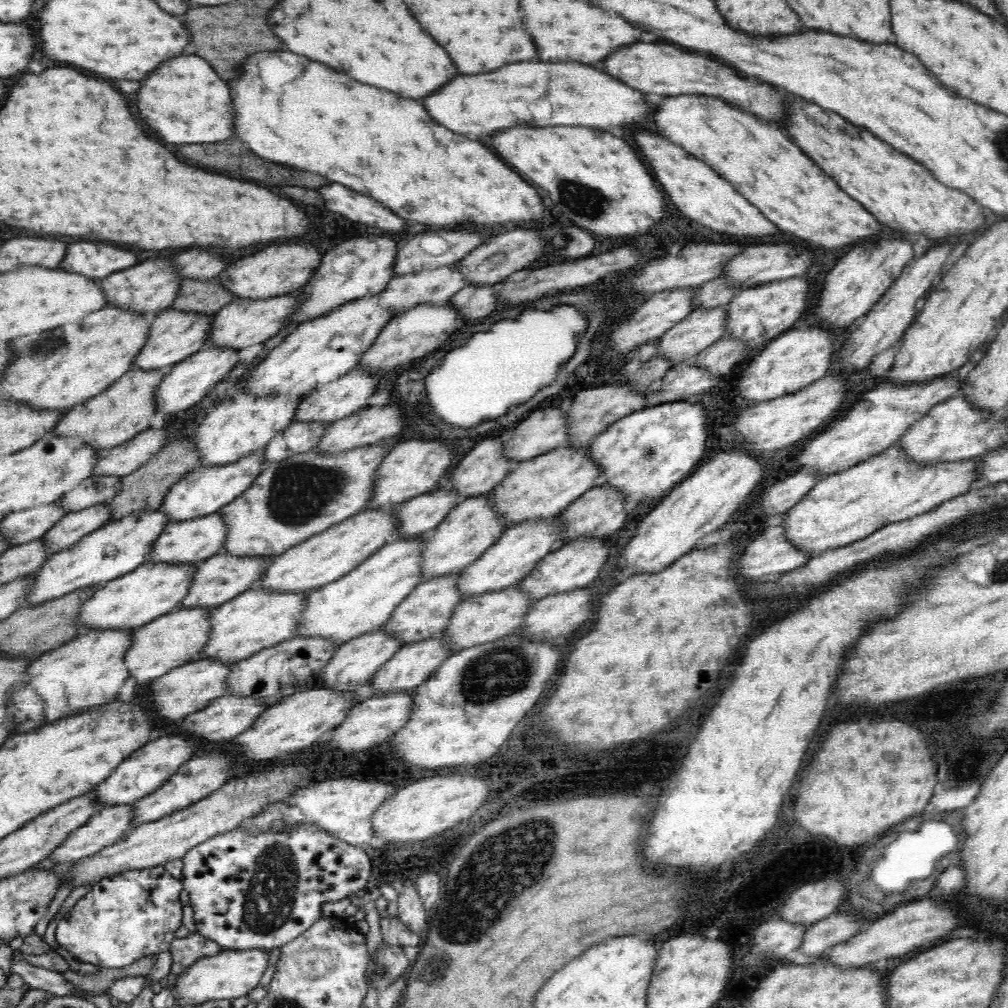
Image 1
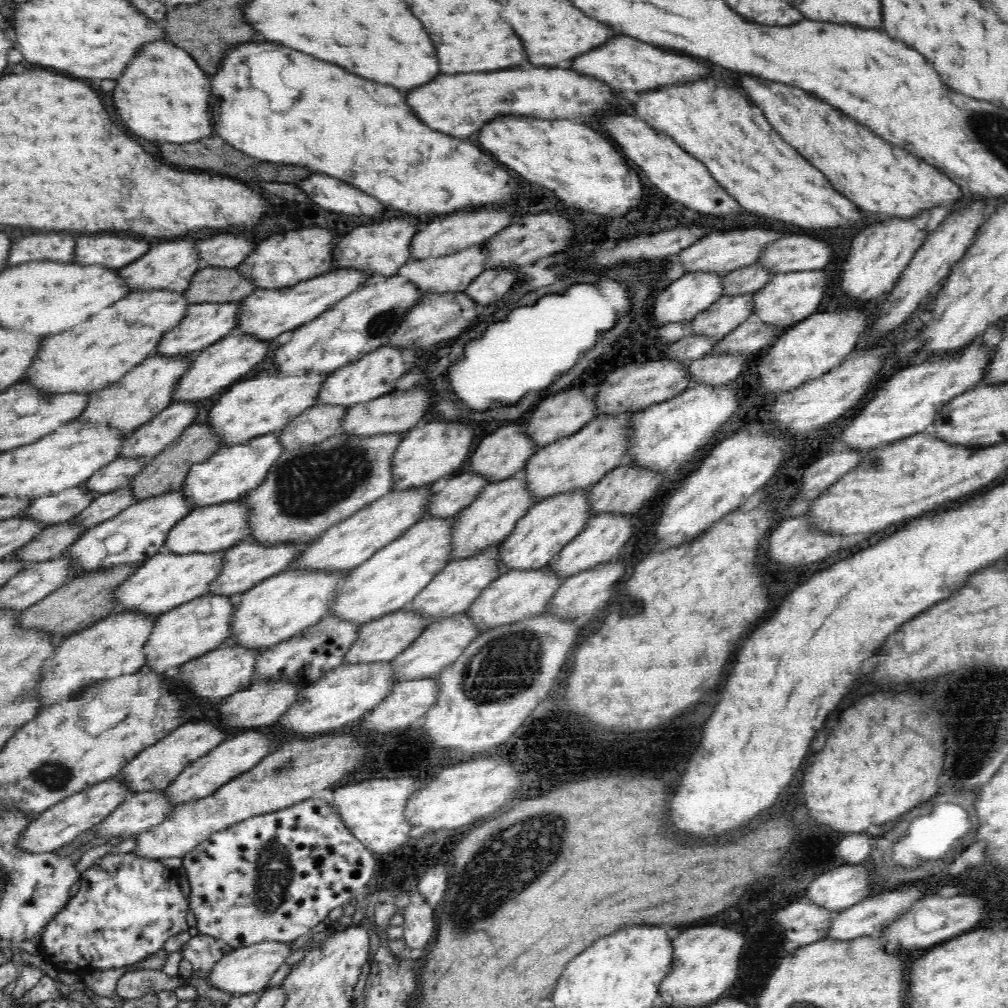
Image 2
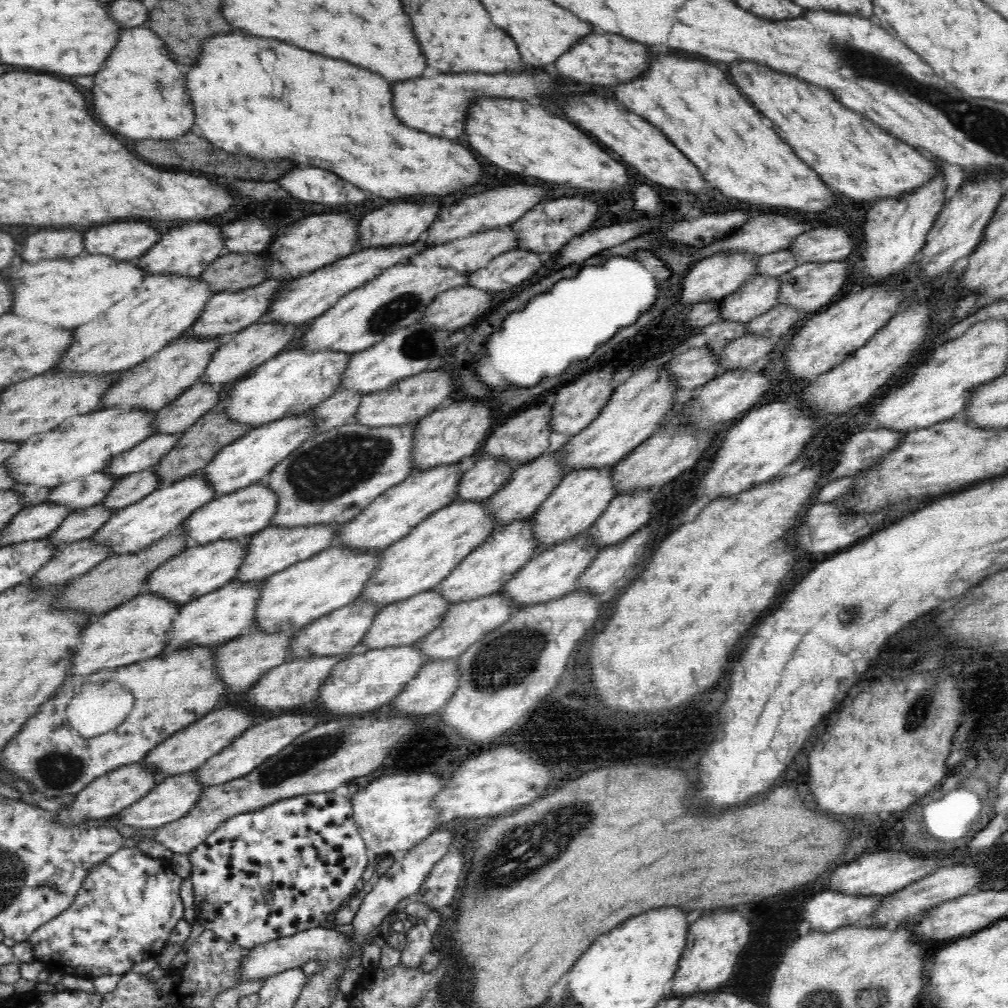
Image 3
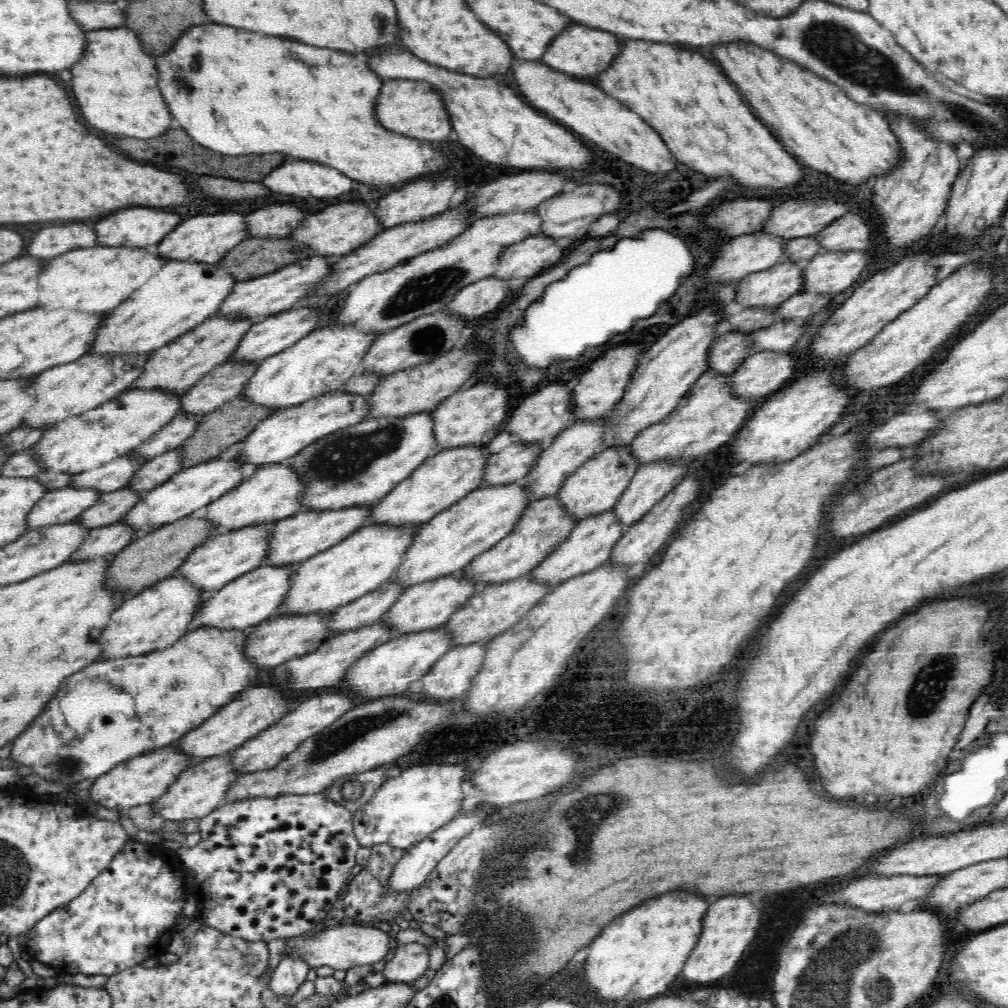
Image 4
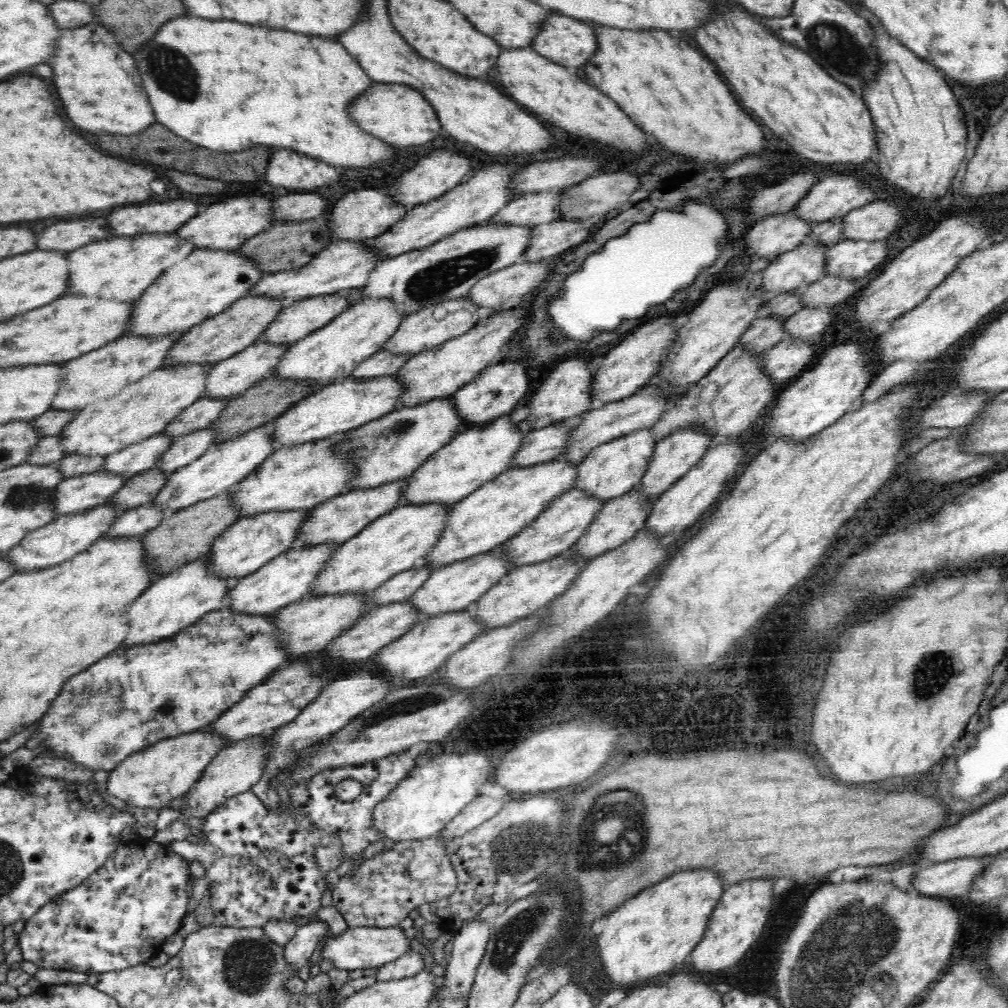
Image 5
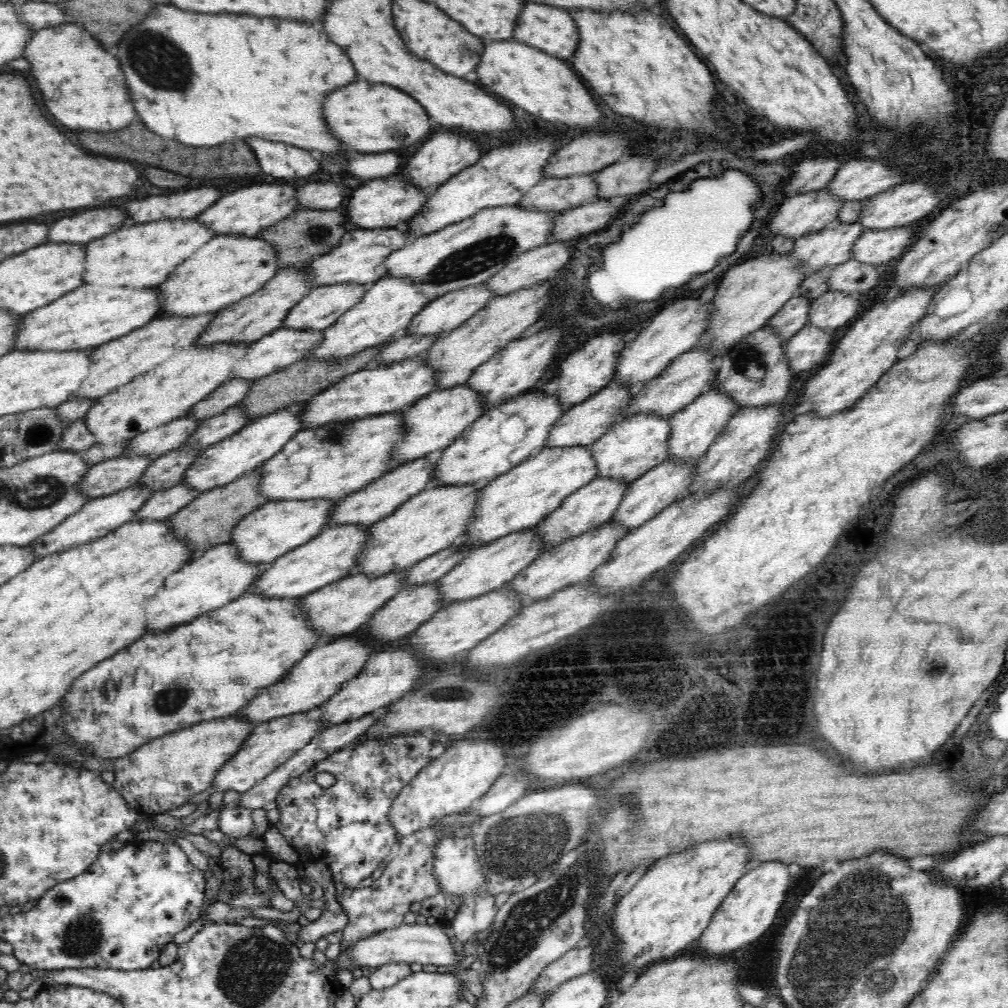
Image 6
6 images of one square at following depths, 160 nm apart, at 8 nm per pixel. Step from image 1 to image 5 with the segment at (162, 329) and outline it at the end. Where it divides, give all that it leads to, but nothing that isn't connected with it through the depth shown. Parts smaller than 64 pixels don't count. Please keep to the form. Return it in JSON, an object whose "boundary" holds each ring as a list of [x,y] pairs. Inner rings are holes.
{"boundary":[[[350,241],[330,243],[324,250],[318,251],[310,262],[294,270],[283,270],[276,273],[262,273],[261,278],[246,292],[245,296],[262,298],[264,301],[278,301],[279,310],[292,306],[295,302],[307,298],[331,295],[332,293],[364,287],[367,275],[377,263],[364,251],[365,244],[354,244]]]}

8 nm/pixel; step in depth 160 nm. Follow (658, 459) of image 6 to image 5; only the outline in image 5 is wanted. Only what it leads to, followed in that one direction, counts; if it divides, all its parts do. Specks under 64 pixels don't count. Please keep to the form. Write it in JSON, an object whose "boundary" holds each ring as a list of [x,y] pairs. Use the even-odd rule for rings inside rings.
{"boundary":[[[640,429],[598,448],[593,448],[592,452],[577,466],[571,488],[578,489],[583,496],[590,497],[590,500],[600,501],[602,504],[623,497],[636,488],[644,476],[655,445],[656,442],[650,440],[650,431]]]}

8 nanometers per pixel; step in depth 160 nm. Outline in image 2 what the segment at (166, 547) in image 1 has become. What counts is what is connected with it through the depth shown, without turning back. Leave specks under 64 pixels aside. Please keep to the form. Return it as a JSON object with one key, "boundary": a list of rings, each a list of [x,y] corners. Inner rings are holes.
{"boundary":[[[241,499],[201,509],[192,508],[170,528],[164,544],[170,548],[170,552],[179,556],[194,553],[216,554],[228,550],[246,535],[246,523],[240,503]]]}

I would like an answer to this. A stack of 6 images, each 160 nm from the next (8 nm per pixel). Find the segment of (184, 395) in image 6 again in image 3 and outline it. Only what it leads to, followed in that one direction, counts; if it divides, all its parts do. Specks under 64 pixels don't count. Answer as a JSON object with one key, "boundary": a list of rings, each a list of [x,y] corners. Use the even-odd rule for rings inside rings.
{"boundary":[[[94,410],[91,413],[67,418],[55,430],[32,435],[18,444],[16,450],[3,462],[4,475],[14,488],[26,485],[38,489],[56,489],[79,478],[104,471],[109,462],[134,448],[150,435],[154,413],[120,413]]]}

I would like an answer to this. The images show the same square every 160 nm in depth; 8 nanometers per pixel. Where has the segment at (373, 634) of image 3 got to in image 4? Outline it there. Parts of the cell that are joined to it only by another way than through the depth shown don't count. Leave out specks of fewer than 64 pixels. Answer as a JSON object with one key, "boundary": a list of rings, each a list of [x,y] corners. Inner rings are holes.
{"boundary":[[[448,575],[436,581],[424,582],[400,593],[396,602],[383,614],[383,627],[393,638],[409,637],[410,634],[429,633],[442,628],[448,623],[451,614],[466,602],[468,594],[472,594],[472,585],[459,580],[459,575]]]}

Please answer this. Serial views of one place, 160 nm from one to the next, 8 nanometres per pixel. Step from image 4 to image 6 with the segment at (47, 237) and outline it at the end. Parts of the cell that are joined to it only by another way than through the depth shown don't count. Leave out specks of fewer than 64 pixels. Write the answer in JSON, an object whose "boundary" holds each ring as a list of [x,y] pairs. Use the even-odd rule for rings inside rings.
{"boundary":[[[122,208],[88,210],[76,214],[72,220],[64,218],[54,222],[54,226],[48,232],[48,242],[66,242],[66,244],[84,246],[90,240],[118,232],[118,226],[122,222],[124,222]]]}

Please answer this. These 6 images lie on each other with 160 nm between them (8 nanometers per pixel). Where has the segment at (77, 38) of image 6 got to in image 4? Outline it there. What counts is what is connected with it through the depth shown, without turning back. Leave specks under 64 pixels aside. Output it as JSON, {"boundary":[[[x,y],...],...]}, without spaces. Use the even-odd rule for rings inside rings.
{"boundary":[[[128,27],[92,31],[90,54],[86,62],[72,70],[72,90],[86,120],[98,130],[110,134],[124,134],[130,138],[156,138],[168,132],[174,114],[166,104],[158,74],[157,61],[145,50],[144,38]]]}

